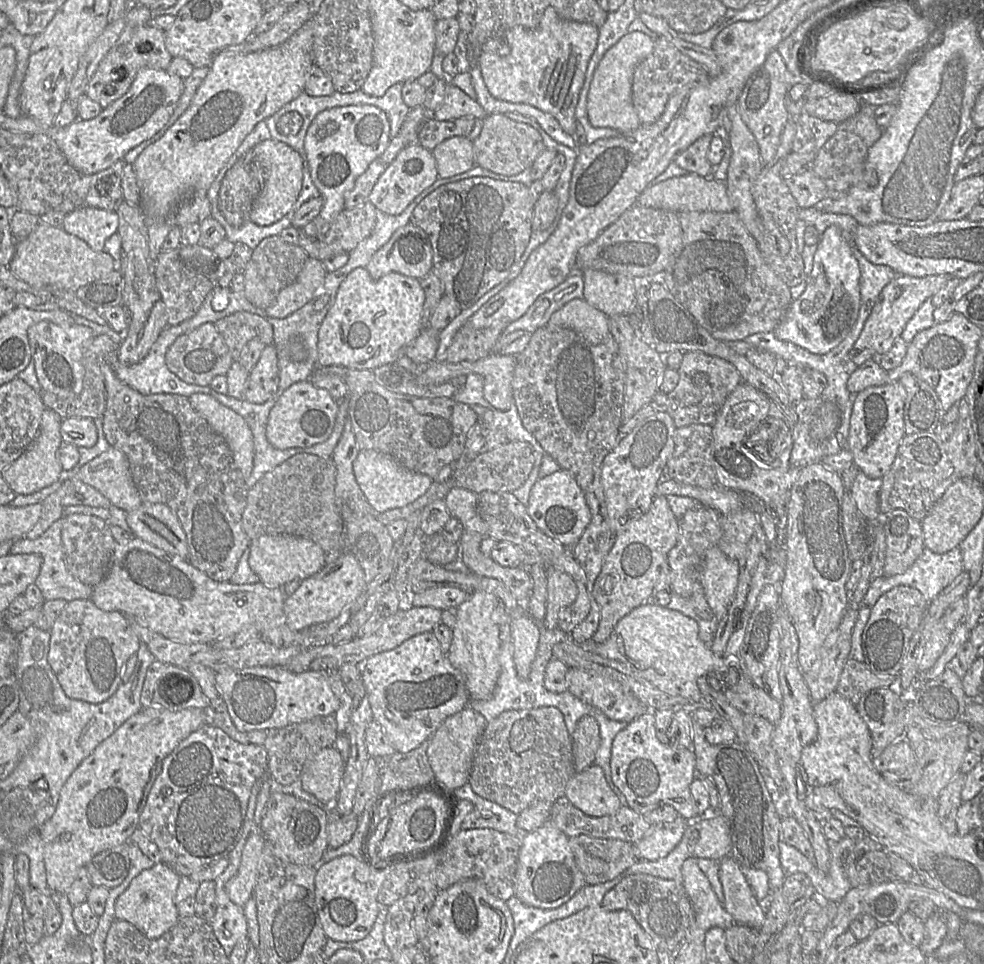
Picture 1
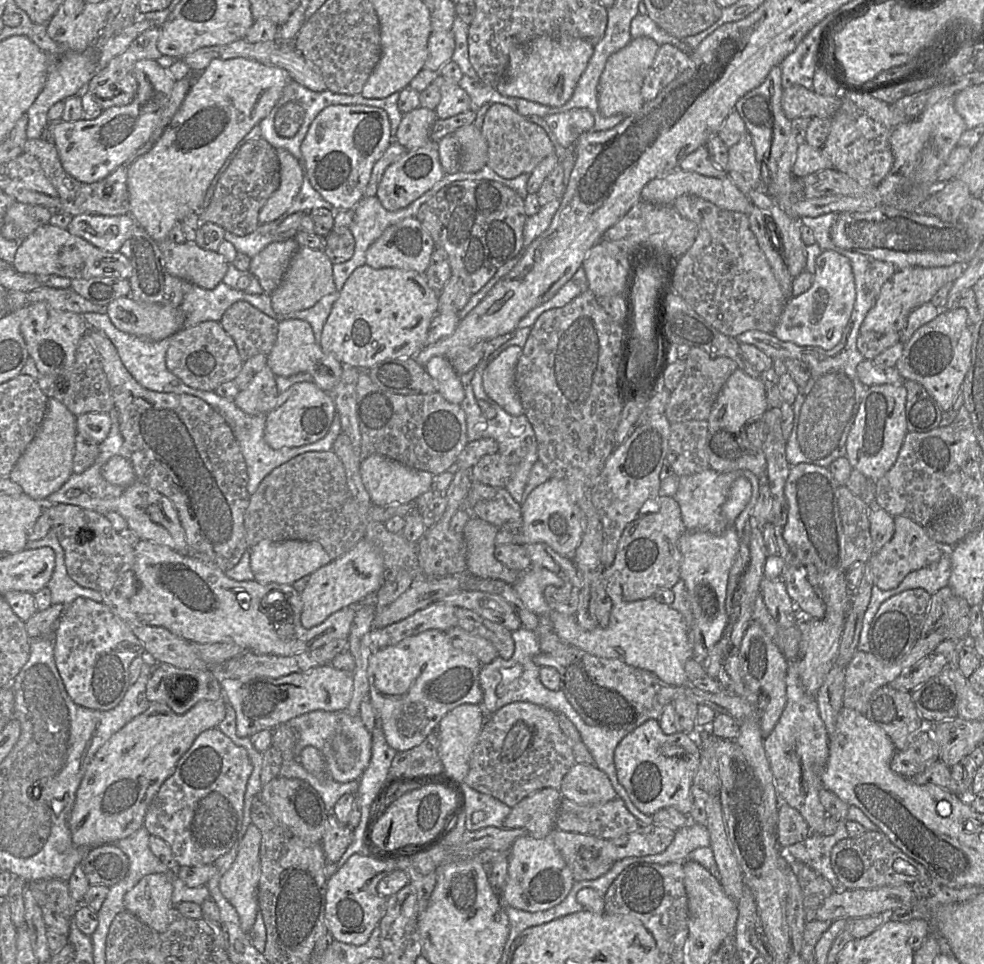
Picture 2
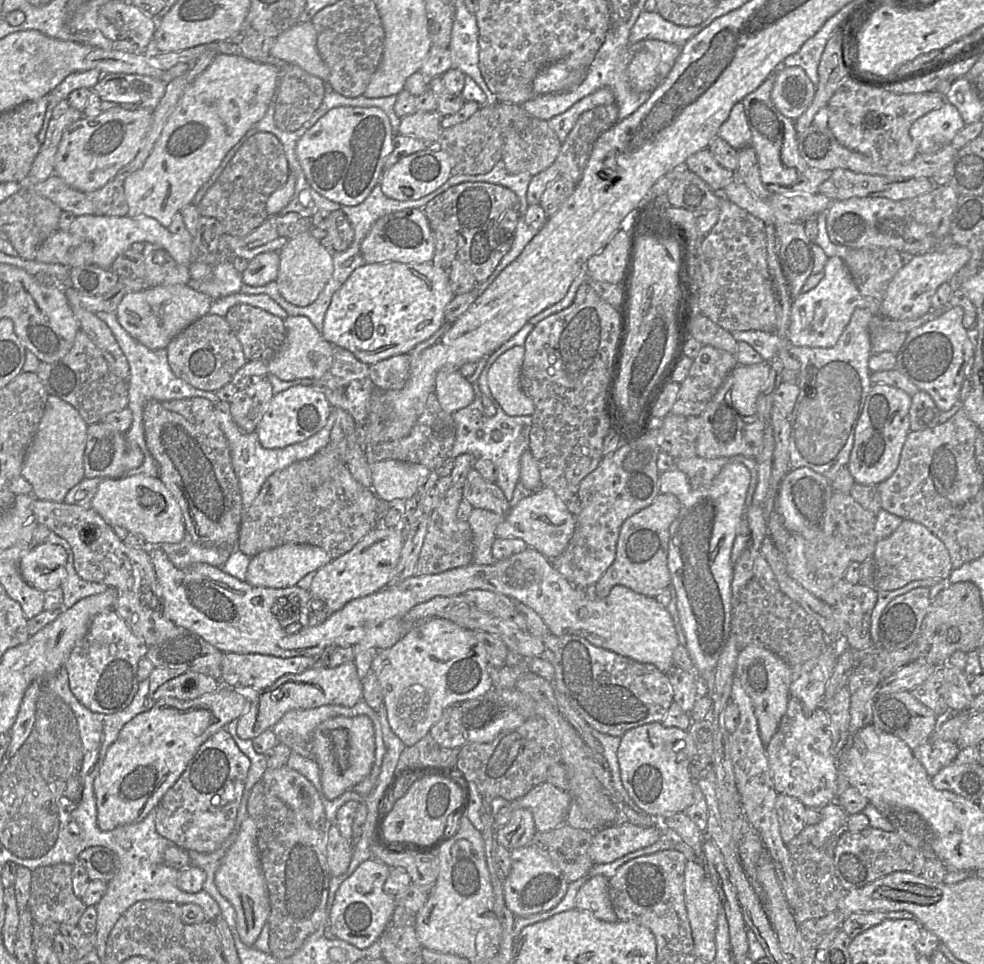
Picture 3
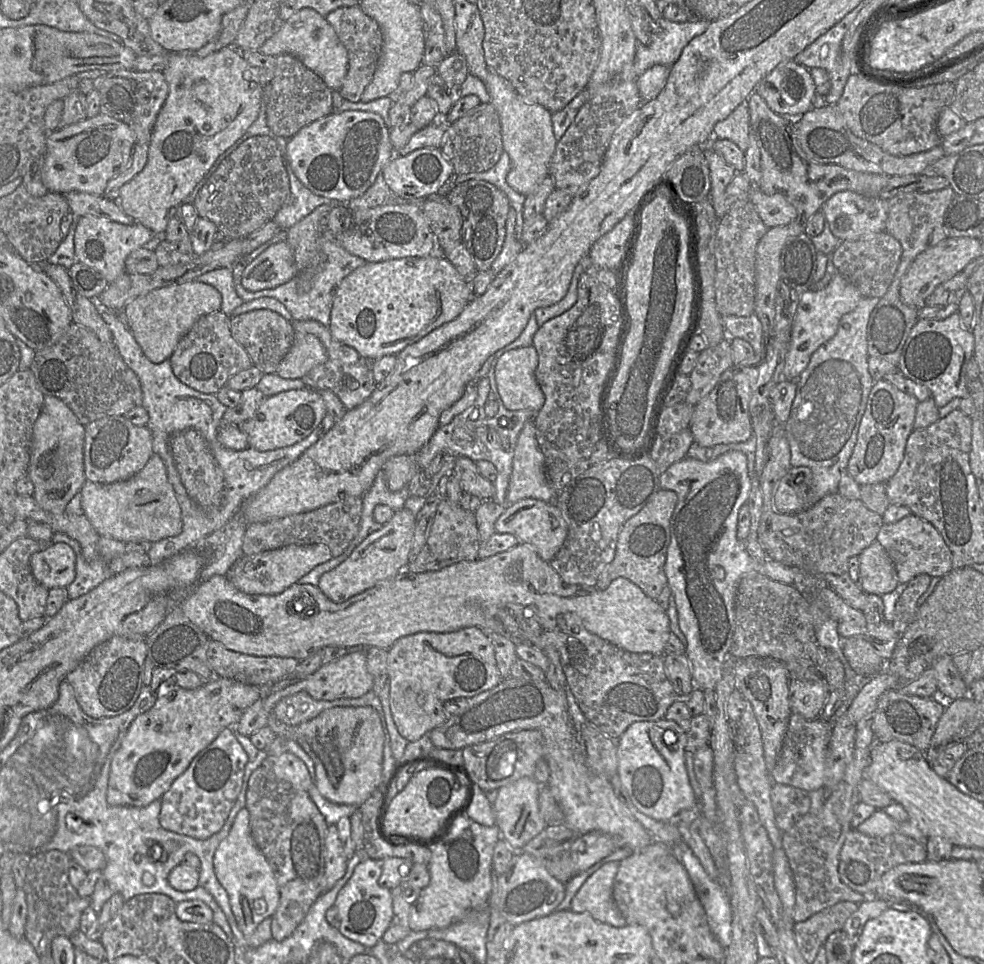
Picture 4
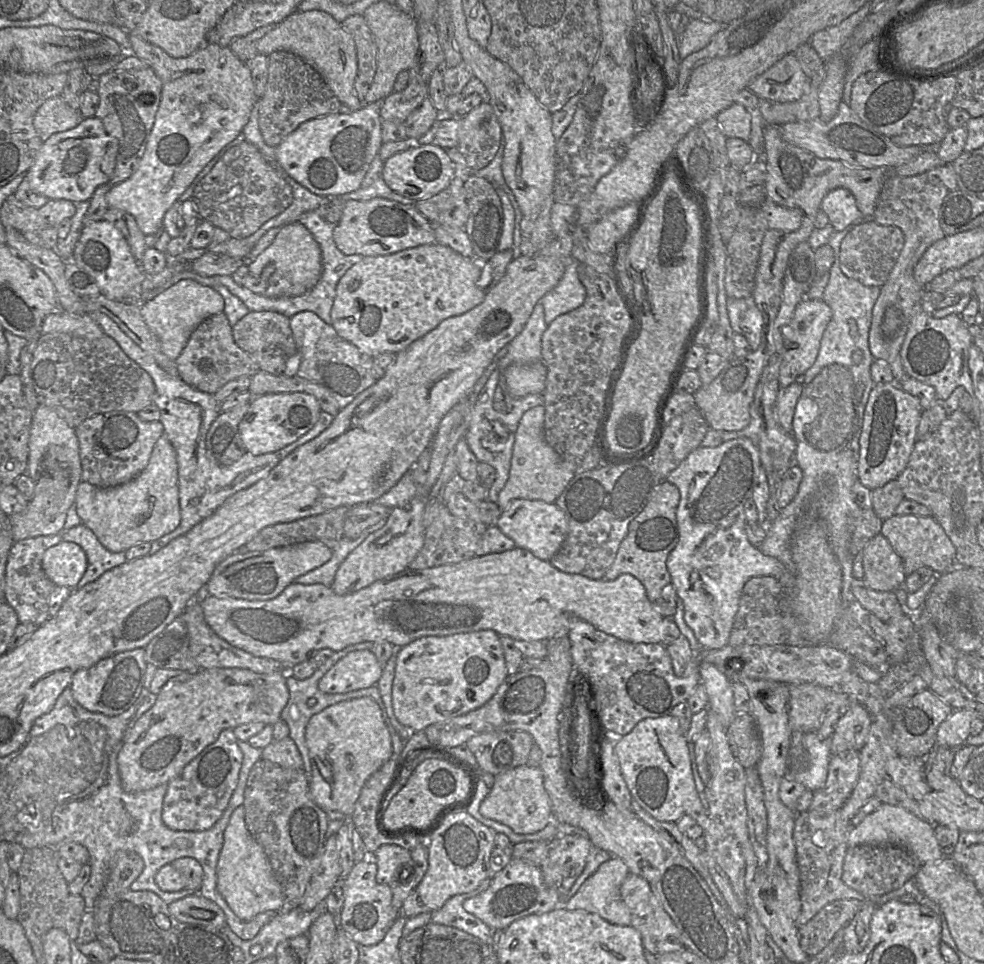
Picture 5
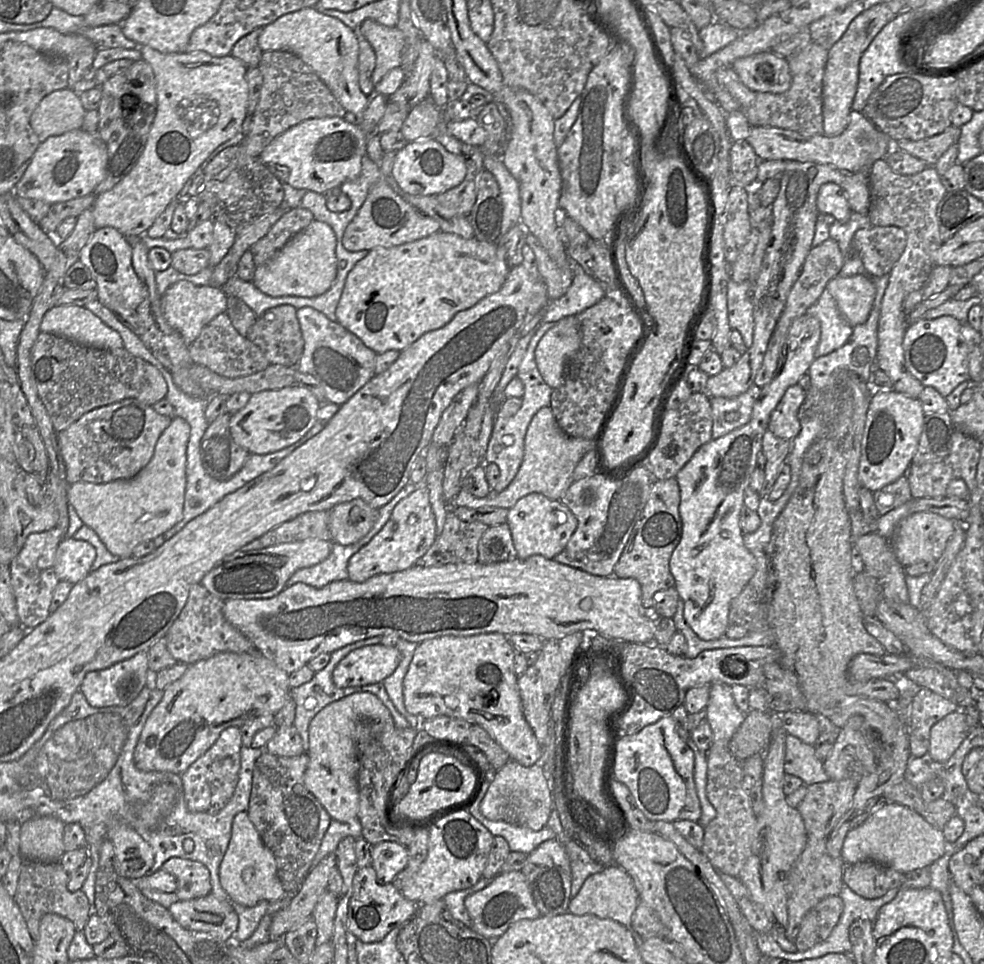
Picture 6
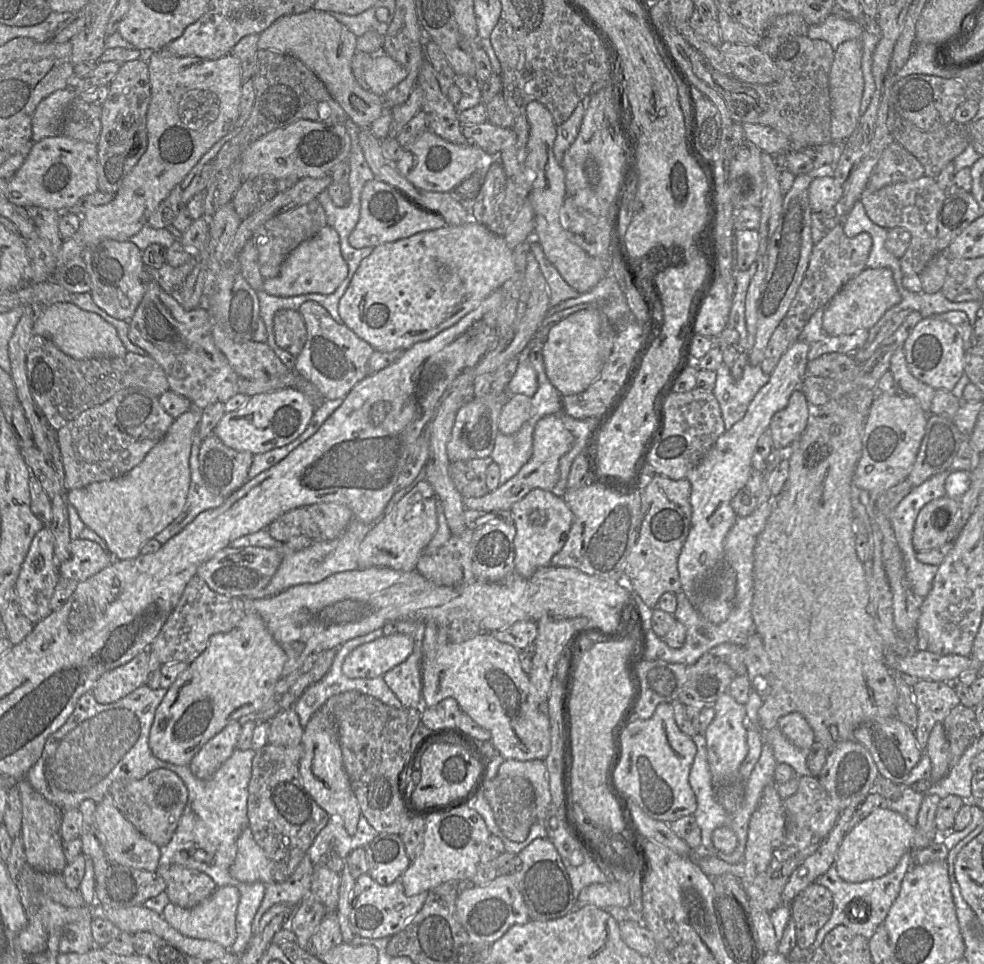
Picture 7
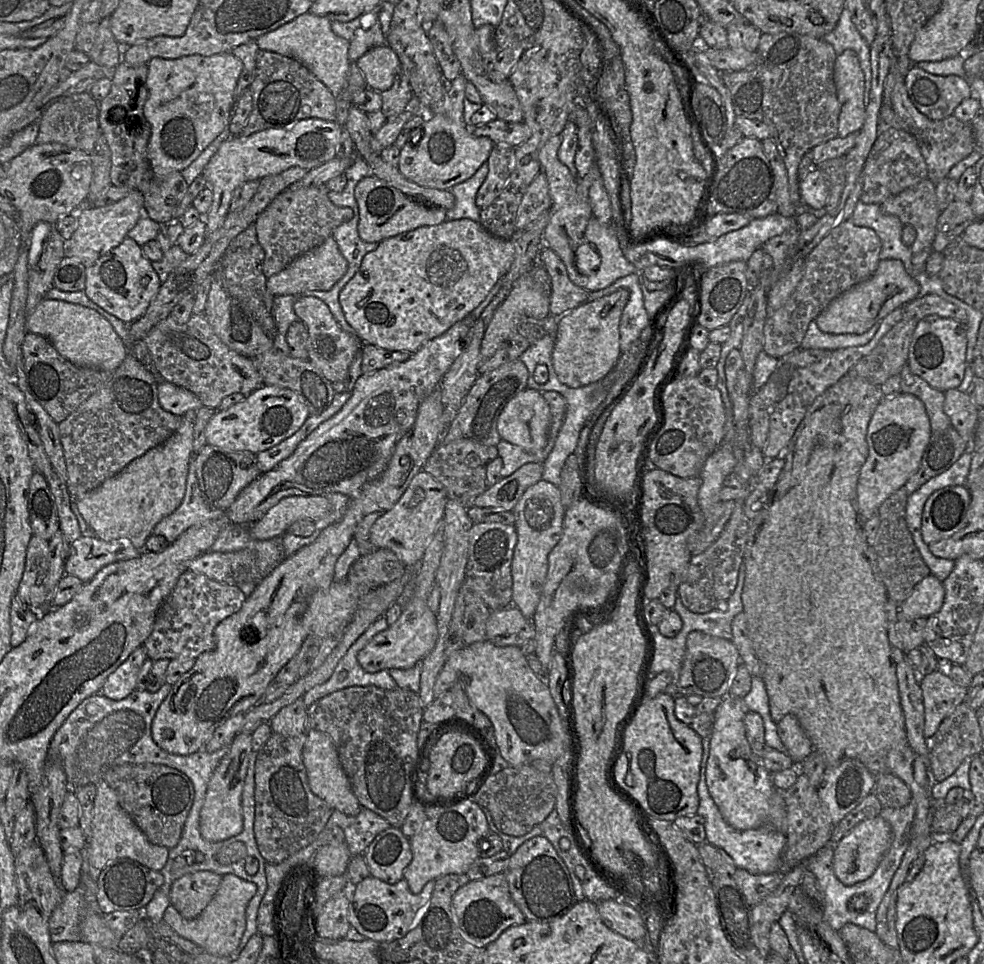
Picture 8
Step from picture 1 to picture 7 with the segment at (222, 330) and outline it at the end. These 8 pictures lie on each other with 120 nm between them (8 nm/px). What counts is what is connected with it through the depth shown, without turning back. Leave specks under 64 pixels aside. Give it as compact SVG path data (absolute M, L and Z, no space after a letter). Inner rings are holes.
M281 309L273 319L273 331L277 345L297 357L307 340L307 329L301 313L297 310Z

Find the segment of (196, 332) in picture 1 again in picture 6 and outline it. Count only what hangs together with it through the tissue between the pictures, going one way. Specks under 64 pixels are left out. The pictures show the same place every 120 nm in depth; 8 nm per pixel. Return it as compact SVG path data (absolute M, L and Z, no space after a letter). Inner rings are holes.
M226 311L205 325L199 336L188 348L190 357L195 364L203 365L226 378L249 376L270 365L261 349L235 329Z

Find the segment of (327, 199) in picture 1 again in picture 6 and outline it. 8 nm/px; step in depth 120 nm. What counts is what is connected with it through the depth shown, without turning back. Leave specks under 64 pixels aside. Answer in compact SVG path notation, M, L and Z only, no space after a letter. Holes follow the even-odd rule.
M373 92L369 96L367 108L359 125L351 124L344 118L324 117L311 118L298 123L275 137L259 155L260 161L282 183L286 182L296 189L306 189L324 194L346 181L355 180L361 172L362 158L367 152L367 140L376 132L376 127L386 110L388 97Z

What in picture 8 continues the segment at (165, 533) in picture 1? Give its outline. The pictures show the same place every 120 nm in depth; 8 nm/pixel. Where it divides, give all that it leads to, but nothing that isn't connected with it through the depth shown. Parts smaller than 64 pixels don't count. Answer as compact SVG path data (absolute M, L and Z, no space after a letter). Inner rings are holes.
M197 410L187 411L178 429L165 442L131 461L97 488L73 500L97 538L104 541L128 539L135 548L145 550L146 539L154 526L174 512L184 498L196 414Z

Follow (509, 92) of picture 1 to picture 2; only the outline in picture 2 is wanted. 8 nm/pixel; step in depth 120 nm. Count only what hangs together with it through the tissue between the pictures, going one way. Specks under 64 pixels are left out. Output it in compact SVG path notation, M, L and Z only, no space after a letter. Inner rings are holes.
M540 36L510 51L508 65L495 89L503 96L560 107L572 96L594 50L590 42L572 37Z

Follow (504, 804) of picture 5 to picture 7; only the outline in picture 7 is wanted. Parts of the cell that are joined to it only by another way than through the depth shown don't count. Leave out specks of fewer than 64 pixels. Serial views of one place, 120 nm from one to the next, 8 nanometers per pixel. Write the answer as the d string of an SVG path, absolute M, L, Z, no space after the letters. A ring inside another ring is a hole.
M506 759L499 767L498 775L521 776L532 784L535 793L536 821L543 821L552 804L549 773L544 760Z

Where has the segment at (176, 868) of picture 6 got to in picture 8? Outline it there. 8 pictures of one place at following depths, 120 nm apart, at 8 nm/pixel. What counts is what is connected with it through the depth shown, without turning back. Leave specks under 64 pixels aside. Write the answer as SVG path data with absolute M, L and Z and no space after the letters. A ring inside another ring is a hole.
M209 870L190 872L170 888L170 903L187 920L197 918L215 895L222 876Z

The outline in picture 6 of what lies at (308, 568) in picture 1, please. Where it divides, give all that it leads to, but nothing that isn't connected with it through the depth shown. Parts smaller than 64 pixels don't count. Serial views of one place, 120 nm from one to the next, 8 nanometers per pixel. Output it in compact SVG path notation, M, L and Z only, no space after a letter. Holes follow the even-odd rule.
M307 538L261 549L237 550L222 558L202 578L200 584L222 601L271 598L286 587L288 579L297 570L316 565L326 559L333 543L333 541Z

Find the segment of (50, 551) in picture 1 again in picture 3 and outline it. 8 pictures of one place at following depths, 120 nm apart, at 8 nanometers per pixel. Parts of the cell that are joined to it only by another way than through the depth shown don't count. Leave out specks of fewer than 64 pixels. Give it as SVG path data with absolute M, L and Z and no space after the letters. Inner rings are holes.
M50 531L44 543L62 546L67 553L67 577L61 584L63 591L62 608L69 609L81 599L103 593L108 586L95 582L88 582L80 578L73 565L73 552L69 543Z

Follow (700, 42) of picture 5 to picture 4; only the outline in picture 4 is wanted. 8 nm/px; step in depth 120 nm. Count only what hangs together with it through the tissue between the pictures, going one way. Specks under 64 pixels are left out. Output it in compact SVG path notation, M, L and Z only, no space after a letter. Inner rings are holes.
M660 17L661 31L651 33L648 44L637 43L632 62L635 75L641 75L647 68L655 64L672 66L689 41L705 32L710 22L706 19L672 22Z

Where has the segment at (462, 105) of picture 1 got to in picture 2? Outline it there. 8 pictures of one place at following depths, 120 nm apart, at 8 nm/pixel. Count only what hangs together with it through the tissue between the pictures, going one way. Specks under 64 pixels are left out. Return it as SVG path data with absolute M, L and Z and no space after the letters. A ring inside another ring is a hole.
M438 74L431 84L436 85L441 94L441 100L435 109L438 119L447 119L471 109L470 97L458 83Z

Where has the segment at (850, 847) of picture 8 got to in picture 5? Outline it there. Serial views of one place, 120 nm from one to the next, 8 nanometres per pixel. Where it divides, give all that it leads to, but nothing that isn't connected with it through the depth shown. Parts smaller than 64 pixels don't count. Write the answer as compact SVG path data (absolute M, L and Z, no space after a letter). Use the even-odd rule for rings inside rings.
M882 804L879 809L865 817L855 827L851 827L848 848L858 845L897 845L908 850L921 864L933 863L943 859L941 848L934 834L934 825L924 818L919 818L904 808Z

